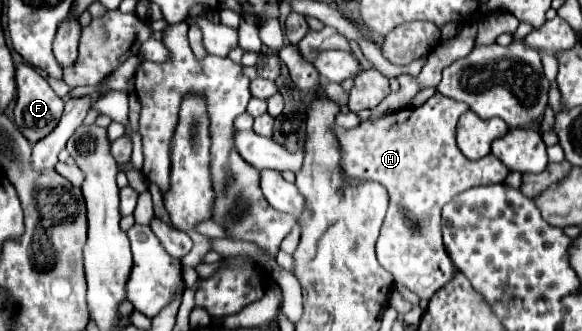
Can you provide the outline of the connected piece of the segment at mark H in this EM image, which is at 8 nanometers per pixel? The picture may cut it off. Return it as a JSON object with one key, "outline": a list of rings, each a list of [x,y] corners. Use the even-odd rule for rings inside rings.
{"outline":[[[436,93],[420,107],[364,121],[354,129],[332,125],[332,133],[340,145],[340,173],[348,183],[376,181],[388,191],[388,215],[376,243],[380,265],[394,275],[396,285],[410,289],[420,299],[430,299],[458,273],[442,243],[440,211],[444,203],[470,187],[502,183],[510,173],[494,155],[470,161],[460,153],[454,137],[456,121],[464,111],[468,111],[466,103]]]}

